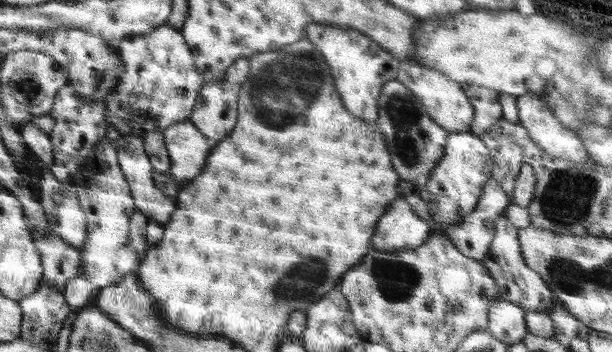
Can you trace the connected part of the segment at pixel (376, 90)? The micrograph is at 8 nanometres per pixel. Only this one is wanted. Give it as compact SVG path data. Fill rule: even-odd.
M313 22L306 28L304 36L311 40L326 58L327 65L331 69L333 83L339 95L342 96L347 111L365 122L377 122L378 99L383 84L396 78L402 60L397 59L367 34L355 28Z

